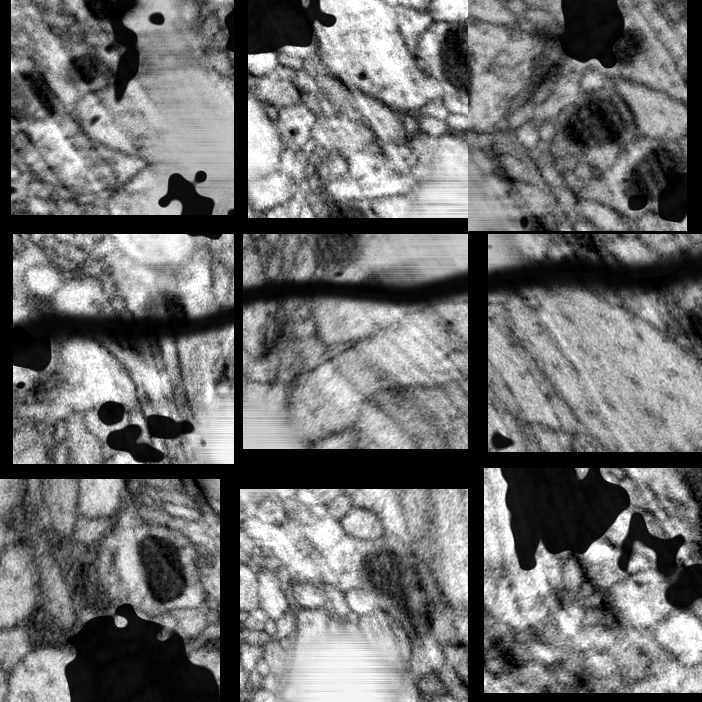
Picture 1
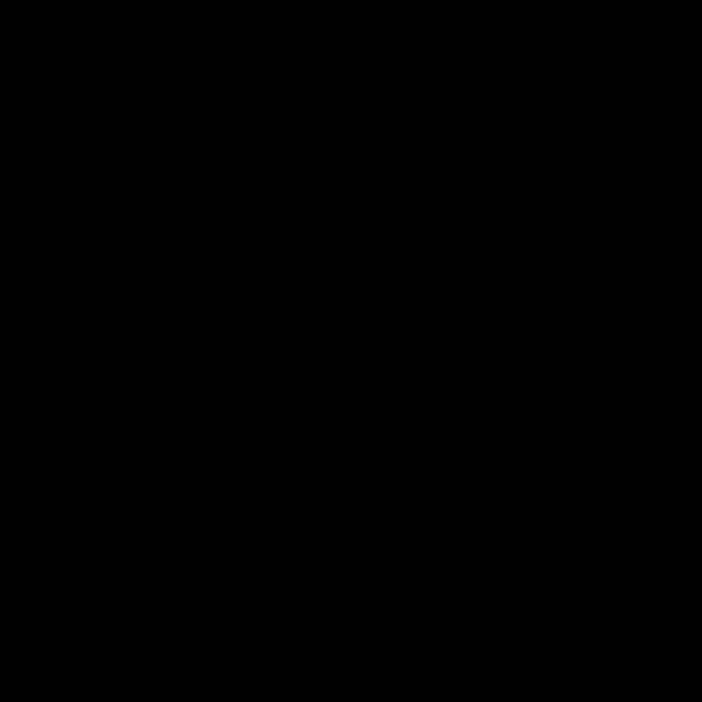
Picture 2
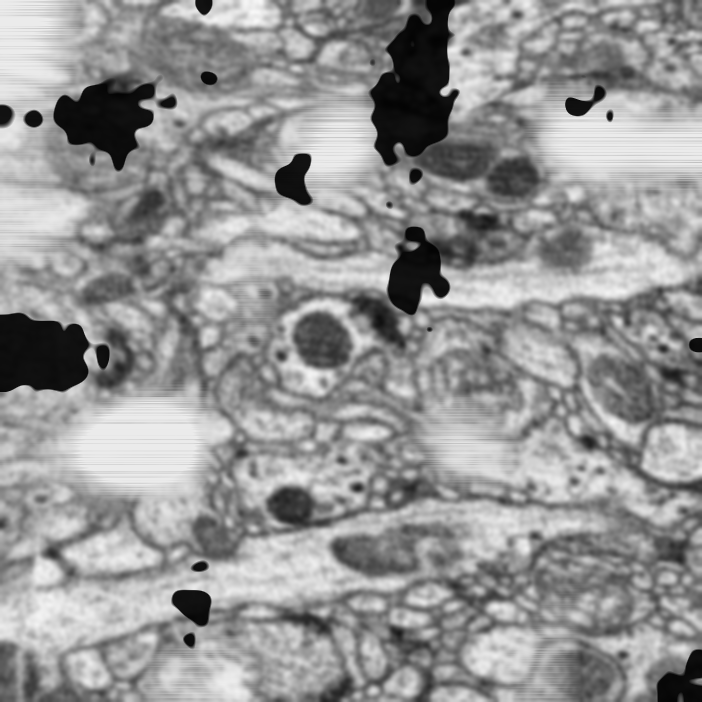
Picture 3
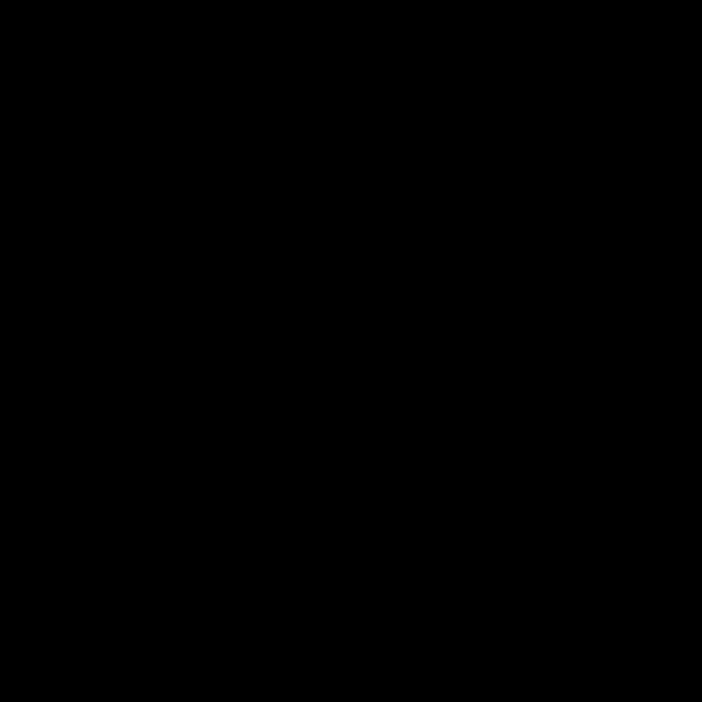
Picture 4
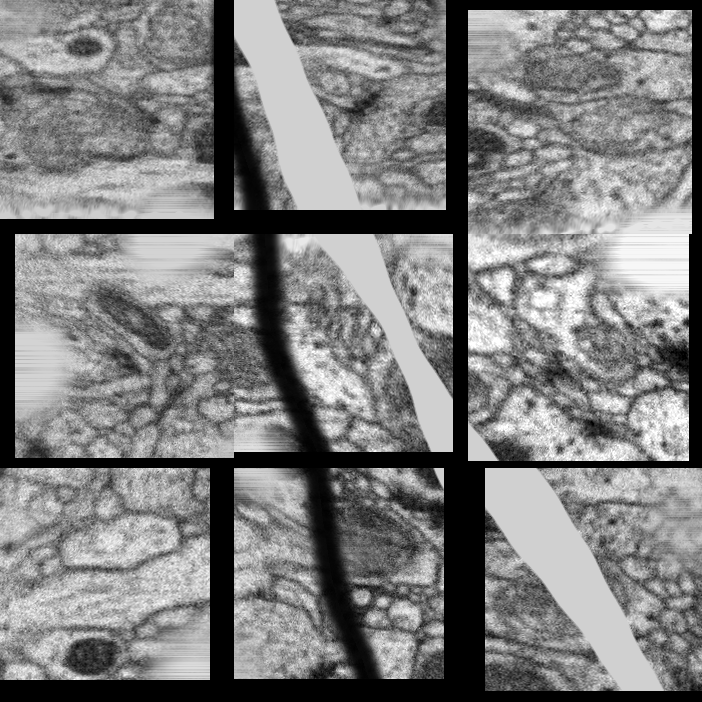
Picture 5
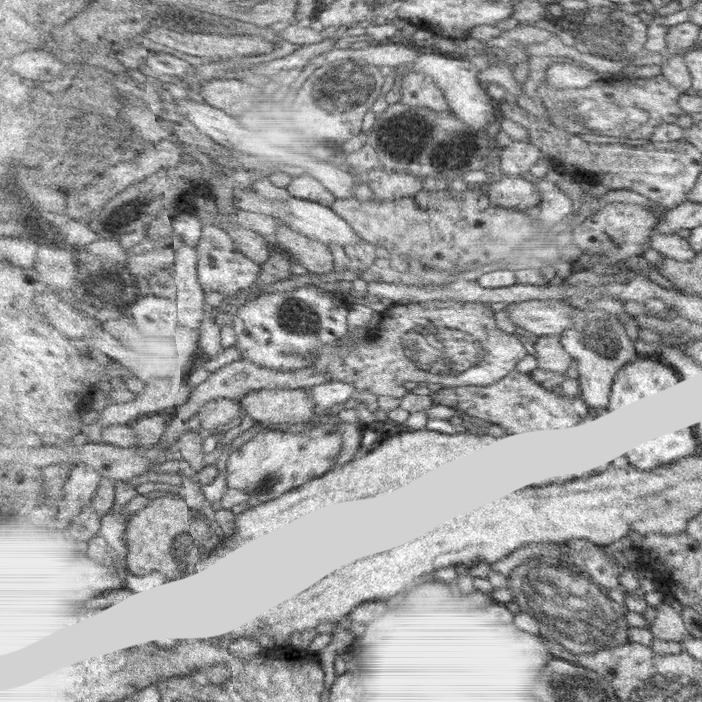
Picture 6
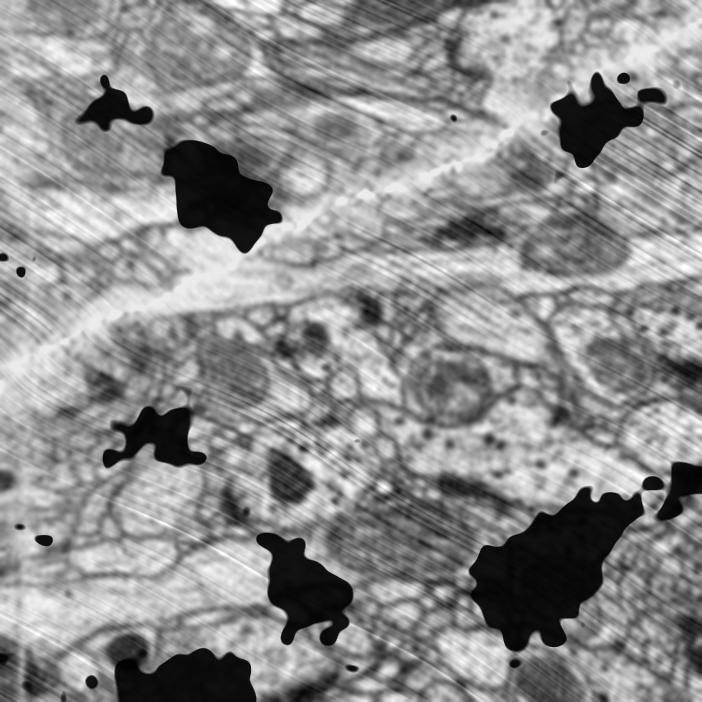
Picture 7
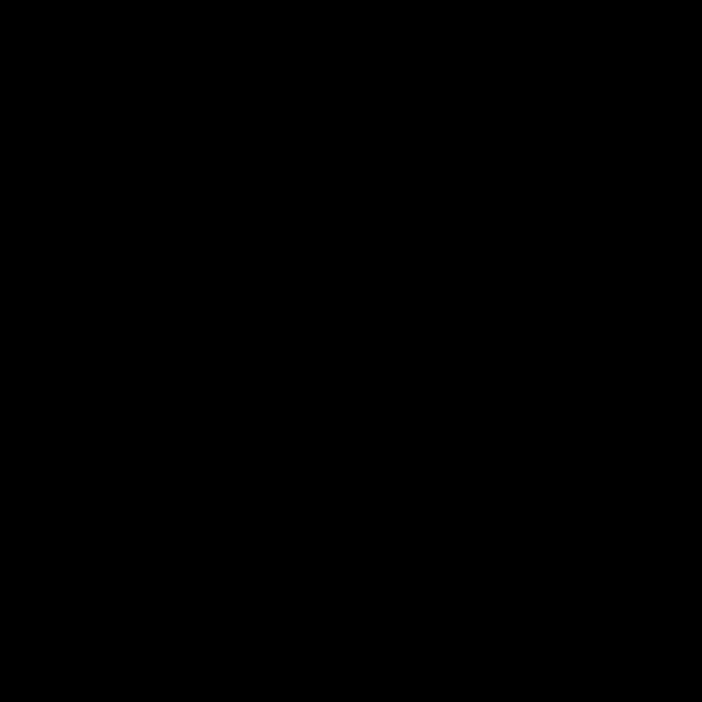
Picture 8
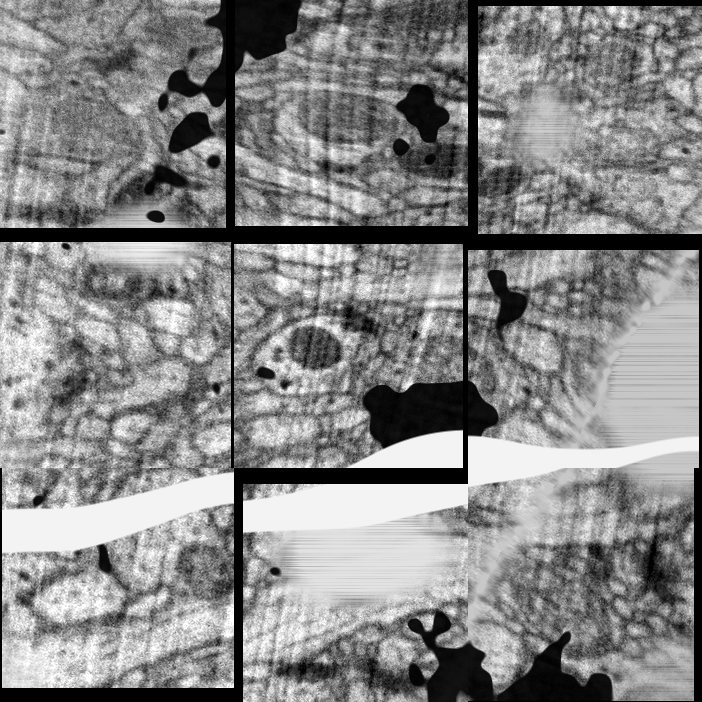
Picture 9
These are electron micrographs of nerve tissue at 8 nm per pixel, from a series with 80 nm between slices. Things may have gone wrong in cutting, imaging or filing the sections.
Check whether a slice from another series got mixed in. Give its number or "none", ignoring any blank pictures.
1

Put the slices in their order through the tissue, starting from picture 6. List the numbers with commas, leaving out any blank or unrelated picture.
6, 9, 3, 7, 5

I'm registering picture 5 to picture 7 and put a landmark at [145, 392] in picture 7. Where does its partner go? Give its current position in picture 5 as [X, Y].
[170, 370]

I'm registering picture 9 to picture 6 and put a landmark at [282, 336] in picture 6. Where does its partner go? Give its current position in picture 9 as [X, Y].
[295, 369]

